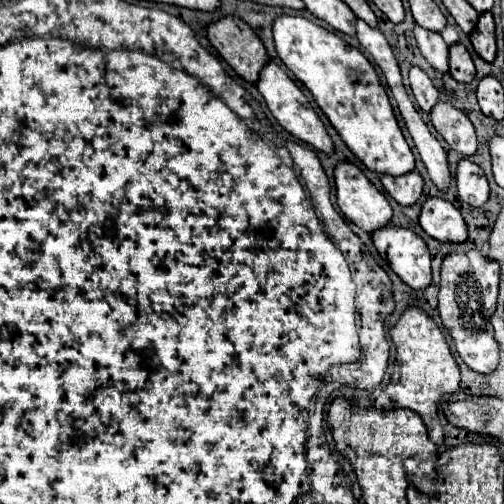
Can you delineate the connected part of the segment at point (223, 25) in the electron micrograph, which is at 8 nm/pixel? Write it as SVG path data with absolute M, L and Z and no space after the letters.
M223 16L207 26L207 38L221 58L247 82L257 82L259 70L269 62L263 42L239 18Z

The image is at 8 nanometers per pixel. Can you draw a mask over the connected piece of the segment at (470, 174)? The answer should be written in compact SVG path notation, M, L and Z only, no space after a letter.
M469 158L459 160L455 180L457 180L459 198L465 204L469 204L473 208L479 208L489 198L487 178L485 178L483 170L475 162L471 162Z

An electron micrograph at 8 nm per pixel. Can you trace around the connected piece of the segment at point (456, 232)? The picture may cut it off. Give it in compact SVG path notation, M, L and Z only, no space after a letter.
M439 196L425 200L419 224L429 236L441 242L463 242L467 238L467 226L461 212L451 202Z

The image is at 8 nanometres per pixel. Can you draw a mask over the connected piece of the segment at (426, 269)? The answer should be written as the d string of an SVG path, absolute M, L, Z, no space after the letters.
M385 226L371 234L373 244L389 268L413 290L431 284L431 258L427 244L413 230L403 226Z

